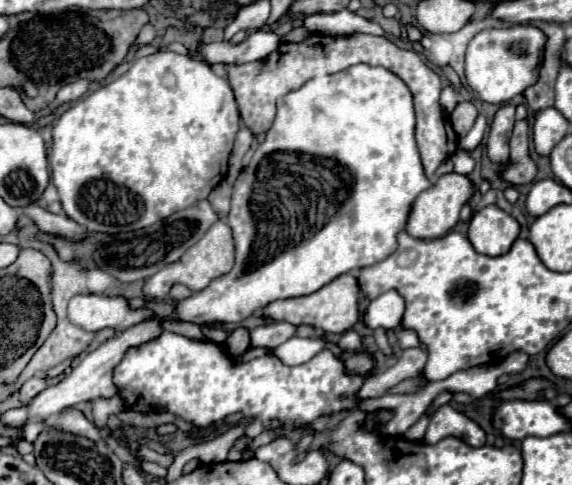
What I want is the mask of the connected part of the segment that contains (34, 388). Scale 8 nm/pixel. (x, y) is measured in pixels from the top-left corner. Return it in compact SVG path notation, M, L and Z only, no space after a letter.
M32 376L24 382L24 386L20 388L20 400L22 402L30 402L30 398L34 398L38 392L42 392L44 388L48 386L46 378L40 378L40 376Z

